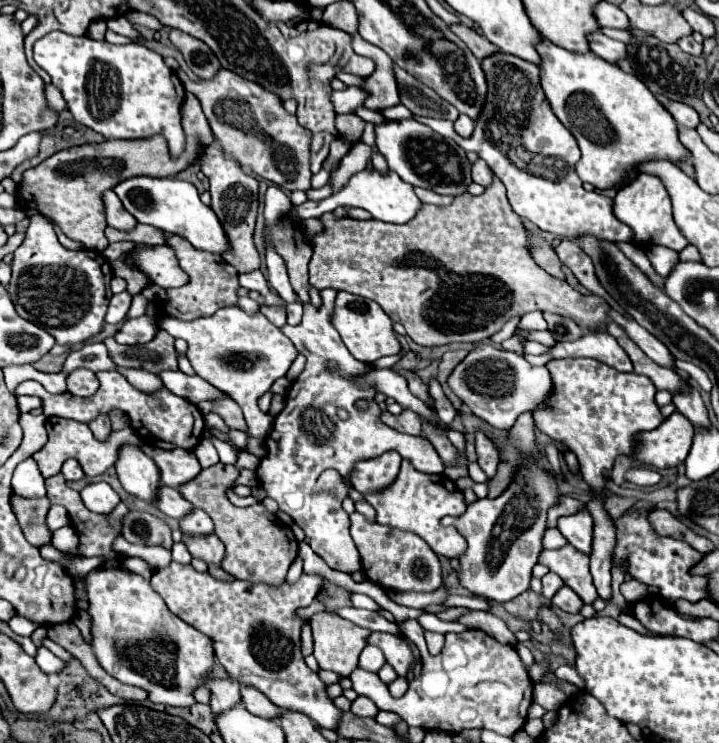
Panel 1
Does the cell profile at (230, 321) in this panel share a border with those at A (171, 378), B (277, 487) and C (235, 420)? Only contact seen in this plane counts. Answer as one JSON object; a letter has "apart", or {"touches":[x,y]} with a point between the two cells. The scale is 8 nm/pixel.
{"A":{"touches":[212,385]},"B":{"touches":[290,340]},"C":{"touches":[240,412]}}

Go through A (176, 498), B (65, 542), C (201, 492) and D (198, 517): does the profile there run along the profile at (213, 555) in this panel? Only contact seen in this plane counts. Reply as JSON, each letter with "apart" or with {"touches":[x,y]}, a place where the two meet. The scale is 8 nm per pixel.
{"A":"apart","B":"apart","C":{"touches":[223,545]},"D":{"touches":[199,536]}}

